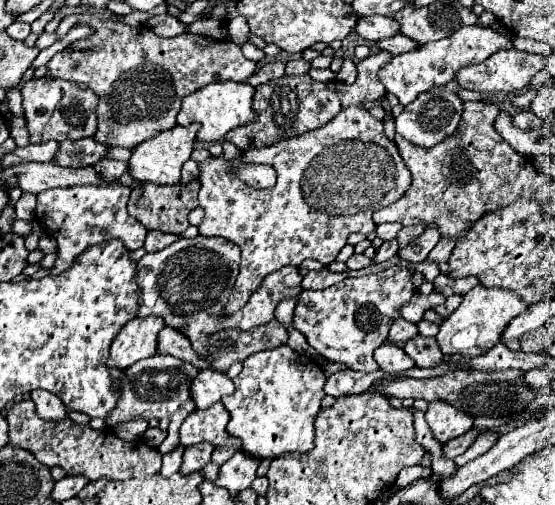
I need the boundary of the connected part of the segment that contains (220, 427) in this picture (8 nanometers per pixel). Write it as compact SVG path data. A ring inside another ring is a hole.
M222 403L212 405L206 411L192 411L192 415L188 415L180 427L180 443L184 447L188 445L196 445L202 441L208 441L216 447L220 445L234 445L240 447L240 439L228 435L226 425L228 425L228 411Z

